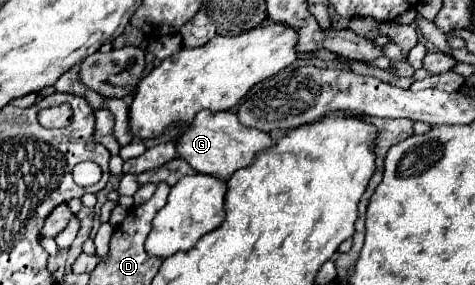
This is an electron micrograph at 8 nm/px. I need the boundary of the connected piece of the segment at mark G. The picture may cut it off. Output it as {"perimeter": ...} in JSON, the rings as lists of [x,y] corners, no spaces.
{"perimeter":[[[201,110],[193,118],[191,124],[185,124],[181,128],[181,134],[177,136],[177,154],[187,160],[197,172],[211,174],[217,178],[229,178],[237,168],[249,166],[253,156],[259,150],[265,150],[271,146],[271,136],[243,126],[237,116],[229,110],[213,114],[211,110]]]}

